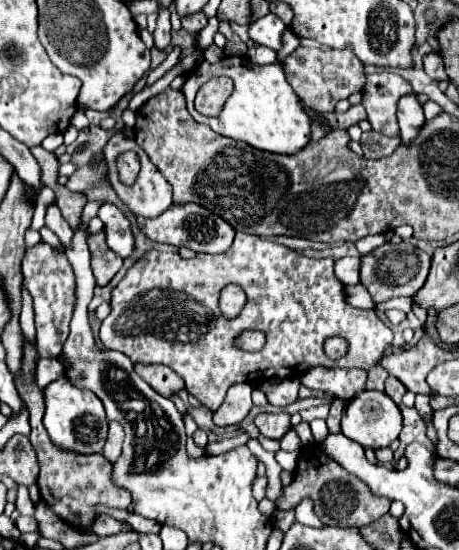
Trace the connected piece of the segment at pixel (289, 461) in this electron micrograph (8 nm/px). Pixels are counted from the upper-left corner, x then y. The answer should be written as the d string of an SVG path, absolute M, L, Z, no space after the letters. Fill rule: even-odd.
M279 451L277 453L277 463L281 463L281 467L285 471L293 471L297 467L297 461L299 461L299 453L293 451L293 453L287 453L287 451Z

